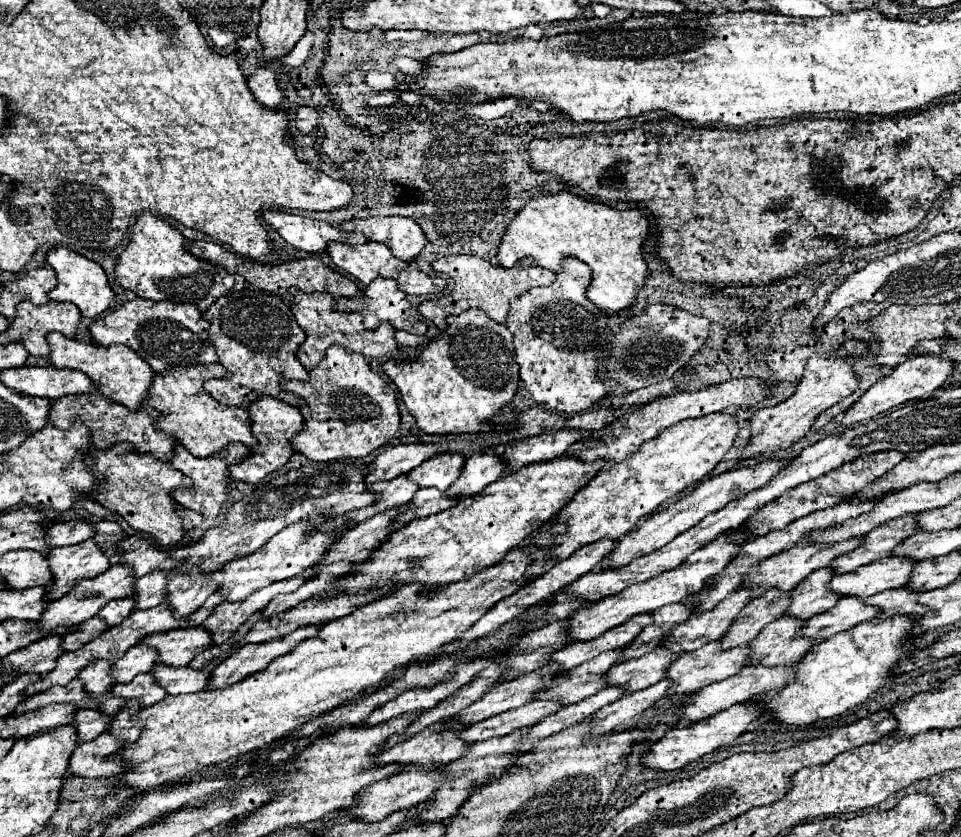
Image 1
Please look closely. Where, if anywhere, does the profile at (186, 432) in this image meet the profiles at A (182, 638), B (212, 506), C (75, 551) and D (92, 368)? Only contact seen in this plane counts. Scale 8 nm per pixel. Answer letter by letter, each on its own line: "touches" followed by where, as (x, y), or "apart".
A: apart
B: touches (213, 453)
C: apart
D: touches (150, 388)

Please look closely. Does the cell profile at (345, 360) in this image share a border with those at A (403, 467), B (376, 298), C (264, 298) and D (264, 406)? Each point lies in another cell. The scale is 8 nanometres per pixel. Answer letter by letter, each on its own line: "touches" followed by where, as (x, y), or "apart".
A: touches (382, 448)
B: apart
C: touches (302, 399)
D: touches (298, 432)

